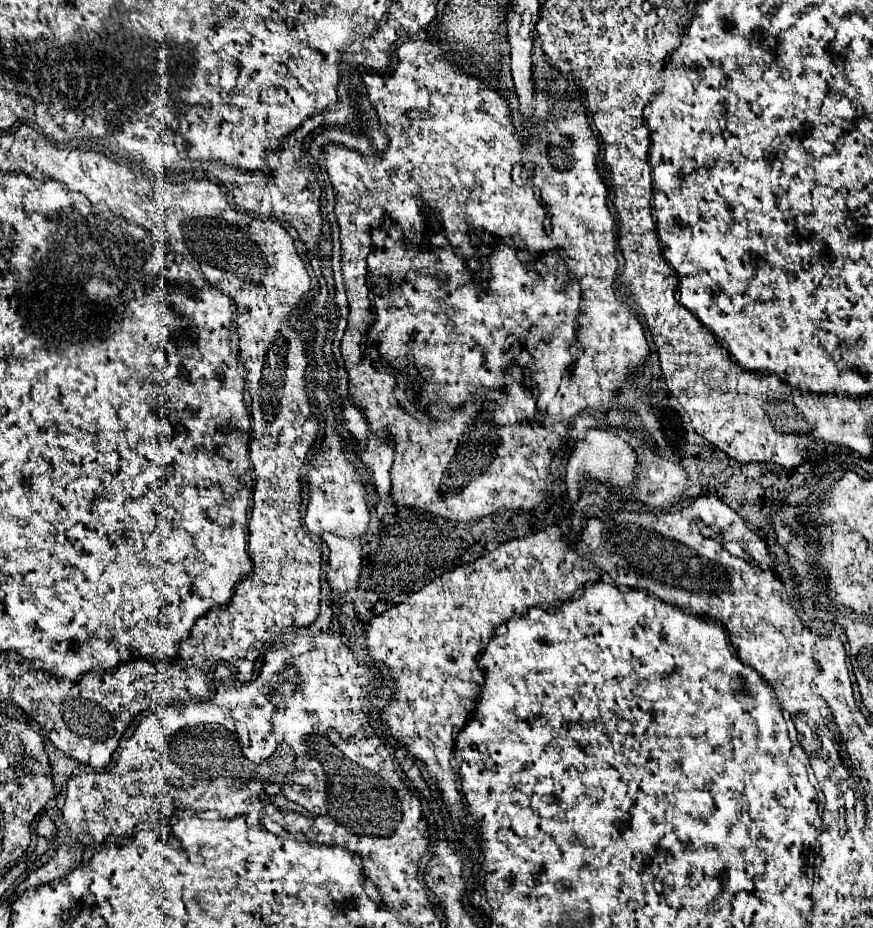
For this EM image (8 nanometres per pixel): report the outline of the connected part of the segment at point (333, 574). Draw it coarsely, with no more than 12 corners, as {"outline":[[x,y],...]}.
{"outline":[[322,533],[334,591],[358,585],[360,537]]}

